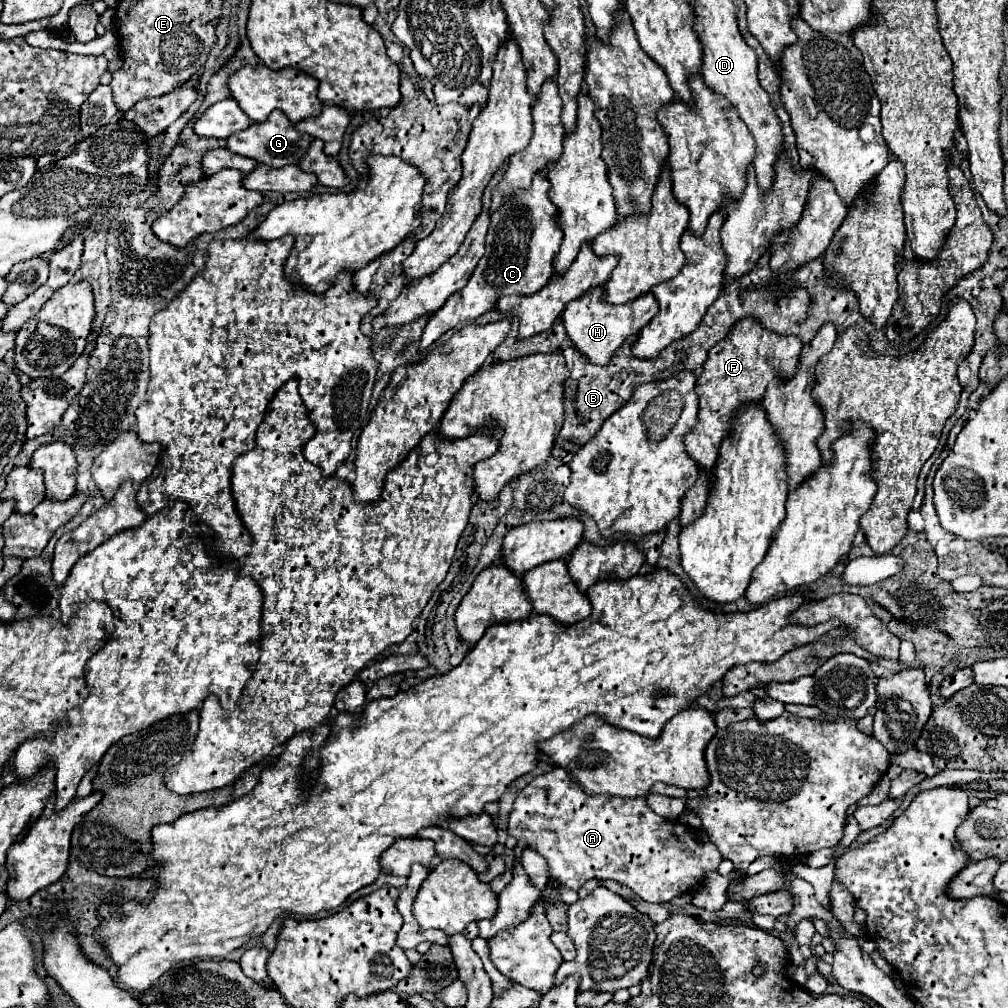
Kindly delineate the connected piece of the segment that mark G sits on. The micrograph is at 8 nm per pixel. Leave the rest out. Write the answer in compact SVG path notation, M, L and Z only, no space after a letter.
M273 111L267 121L263 123L251 123L245 131L239 131L235 135L231 135L227 139L227 149L255 159L257 163L265 163L269 167L285 167L285 165L297 165L299 159L305 155L305 151L309 149L311 137L307 133L301 133L293 127L293 123L281 113L281 111Z

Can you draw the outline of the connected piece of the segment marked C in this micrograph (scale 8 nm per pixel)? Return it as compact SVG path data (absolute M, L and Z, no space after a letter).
M537 173L531 187L517 191L513 199L505 199L505 203L491 213L483 259L475 267L473 277L469 277L469 283L457 291L457 295L451 295L441 311L429 317L421 345L431 345L449 329L477 319L493 309L503 295L533 295L543 289L555 273L553 257L559 251L561 239L561 229L557 229L557 209L549 199L549 181L543 173Z

